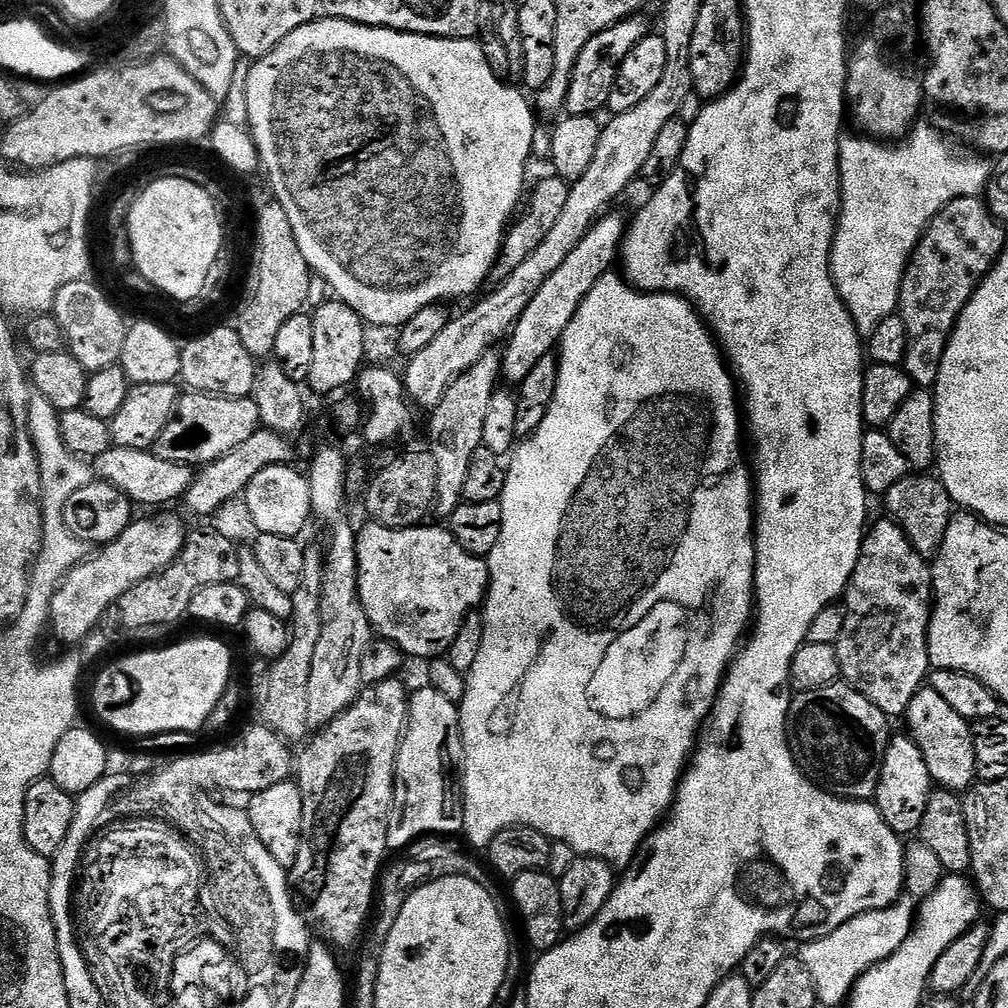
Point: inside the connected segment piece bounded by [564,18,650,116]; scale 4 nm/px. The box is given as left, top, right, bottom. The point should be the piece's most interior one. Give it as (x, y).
(595, 72)

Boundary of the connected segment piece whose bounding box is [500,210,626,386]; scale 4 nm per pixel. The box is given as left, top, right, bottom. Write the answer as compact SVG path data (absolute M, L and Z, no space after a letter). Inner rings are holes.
M616 210L609 211L593 224L582 242L578 242L578 246L570 250L566 262L562 262L562 266L558 266L558 270L554 270L554 274L550 274L546 282L542 282L542 290L538 290L538 294L530 298L530 306L522 310L518 322L503 345L505 348L502 351L500 370L505 381L509 380L512 386L518 386L542 358L553 355L554 349L564 337L566 326L570 326L574 314L578 314L578 306L582 306L586 294L594 290L596 283L605 274L613 271L612 263L617 263L625 231L626 220Z

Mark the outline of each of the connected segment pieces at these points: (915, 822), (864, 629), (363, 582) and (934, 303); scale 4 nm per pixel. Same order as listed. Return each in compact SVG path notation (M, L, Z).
M907 734L893 735L888 742L888 749L882 762L880 781L876 787L874 803L882 814L886 826L898 834L915 833L922 822L922 814L926 814L926 802L931 798L934 785L926 770L926 758L922 758L922 750Z
M891 518L883 519L867 529L864 544L860 547L860 557L842 597L844 625L835 646L843 683L870 698L870 702L874 702L874 706L878 706L878 710L890 718L900 718L910 706L910 698L914 698L914 694L925 687L930 676L928 623L934 603L932 569L925 556L914 550L902 526L898 526Z
M368 522L368 525L362 527L356 533L356 561L358 562L358 586L360 587L360 605L366 610L366 618L370 622L373 633L379 639L388 640L395 644L405 657L417 656L425 662L433 658L440 658L447 653L448 648L458 636L458 630L464 624L467 616L473 615L483 605L485 596L488 595L488 561L479 556L471 556L462 546L458 546L456 539L447 527L428 528L429 526L417 526L414 528L387 528L375 522Z
M963 196L950 202L950 206L946 206L929 222L924 236L920 239L920 244L912 251L912 258L908 262L908 268L900 283L898 314L902 322L906 322L908 339L906 358L902 367L915 387L935 389L938 370L942 366L942 354L946 354L946 346L952 331L956 328L956 320L975 294L976 287L984 281L984 277L988 275L988 271L995 266L997 258L1002 254L1006 246L1004 232L1006 232L1005 225L992 215L987 203L980 196Z

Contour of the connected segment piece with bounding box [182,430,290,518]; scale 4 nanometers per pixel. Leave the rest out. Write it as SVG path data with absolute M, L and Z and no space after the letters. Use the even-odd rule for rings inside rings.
M269 430L250 434L249 440L242 442L242 446L230 450L230 454L218 458L213 464L203 465L193 475L188 492L182 497L182 504L185 504L196 516L212 517L228 499L243 497L250 482L260 470L279 464L287 465L290 460L288 459L288 442L290 440L287 435L280 435Z

